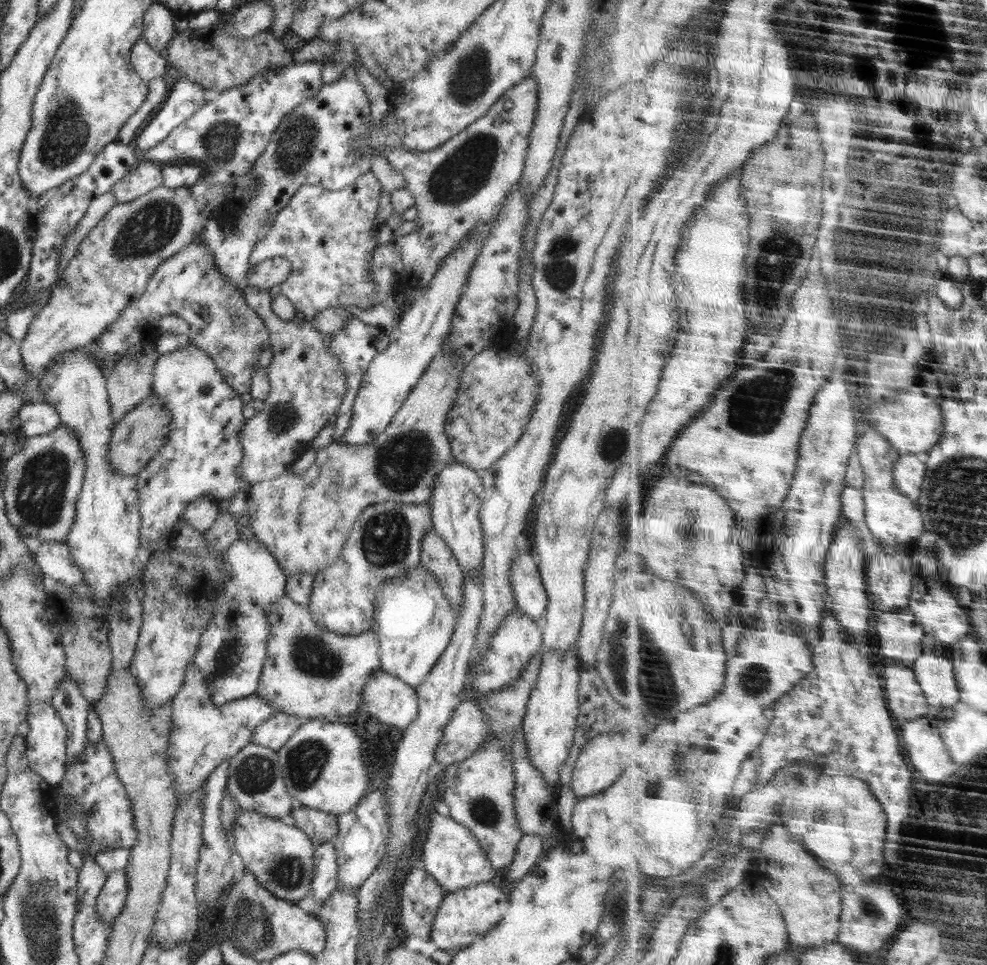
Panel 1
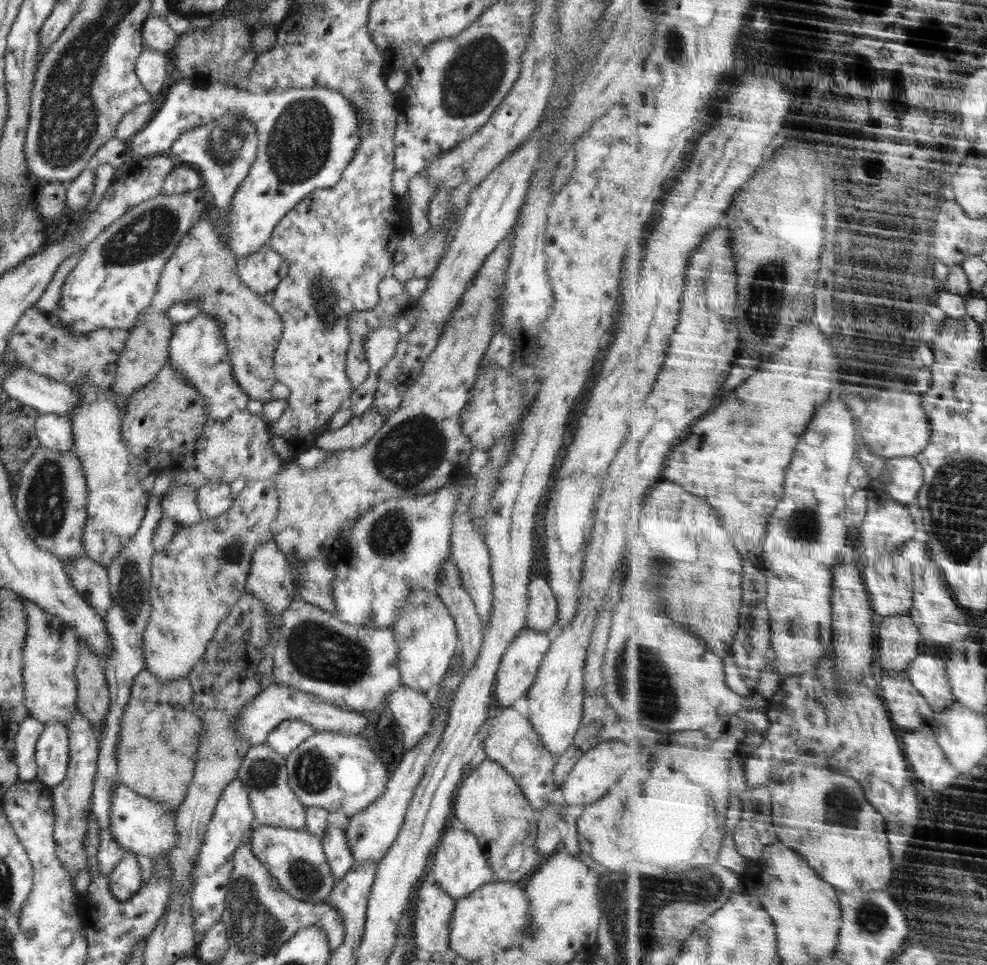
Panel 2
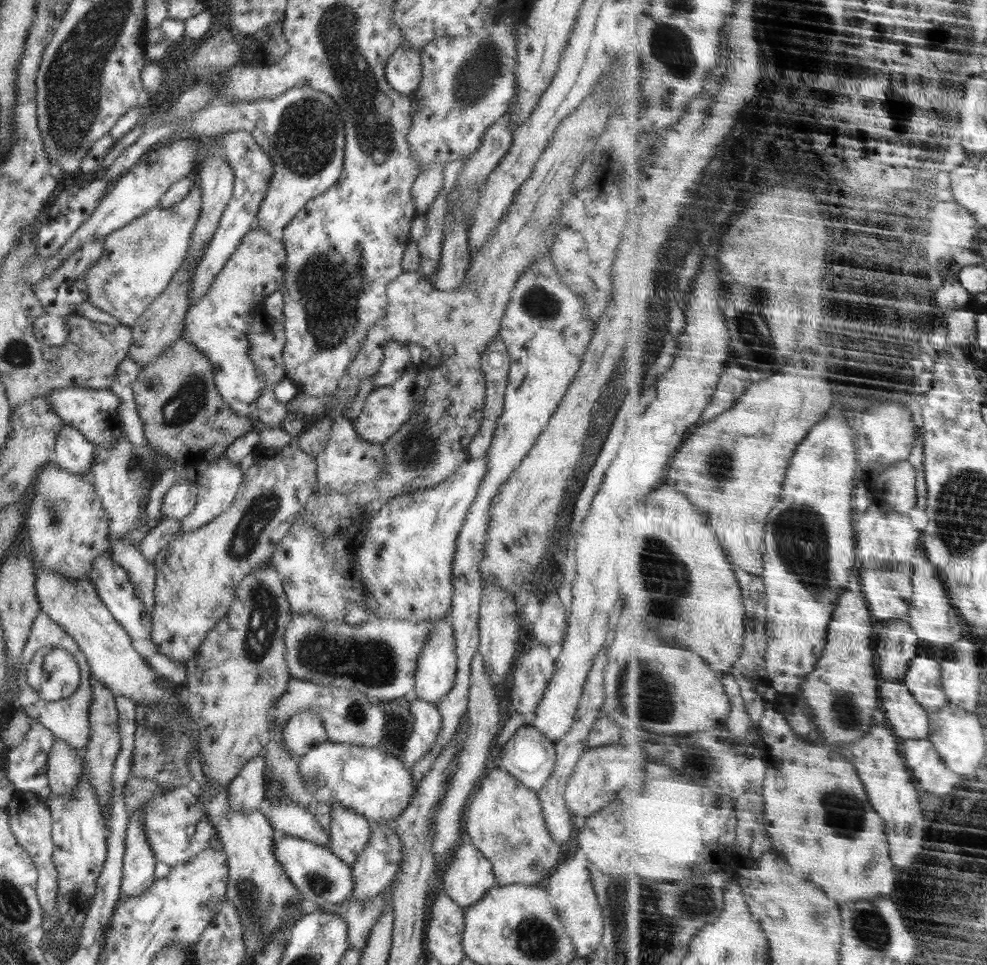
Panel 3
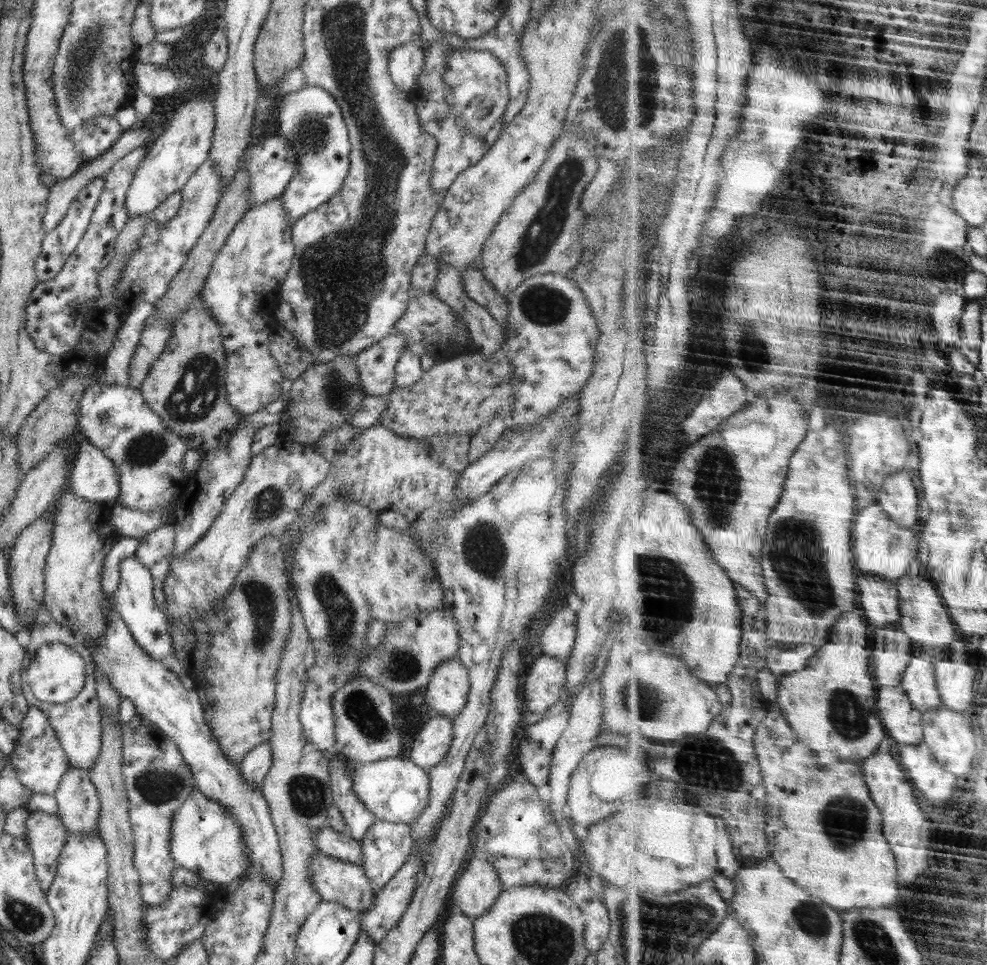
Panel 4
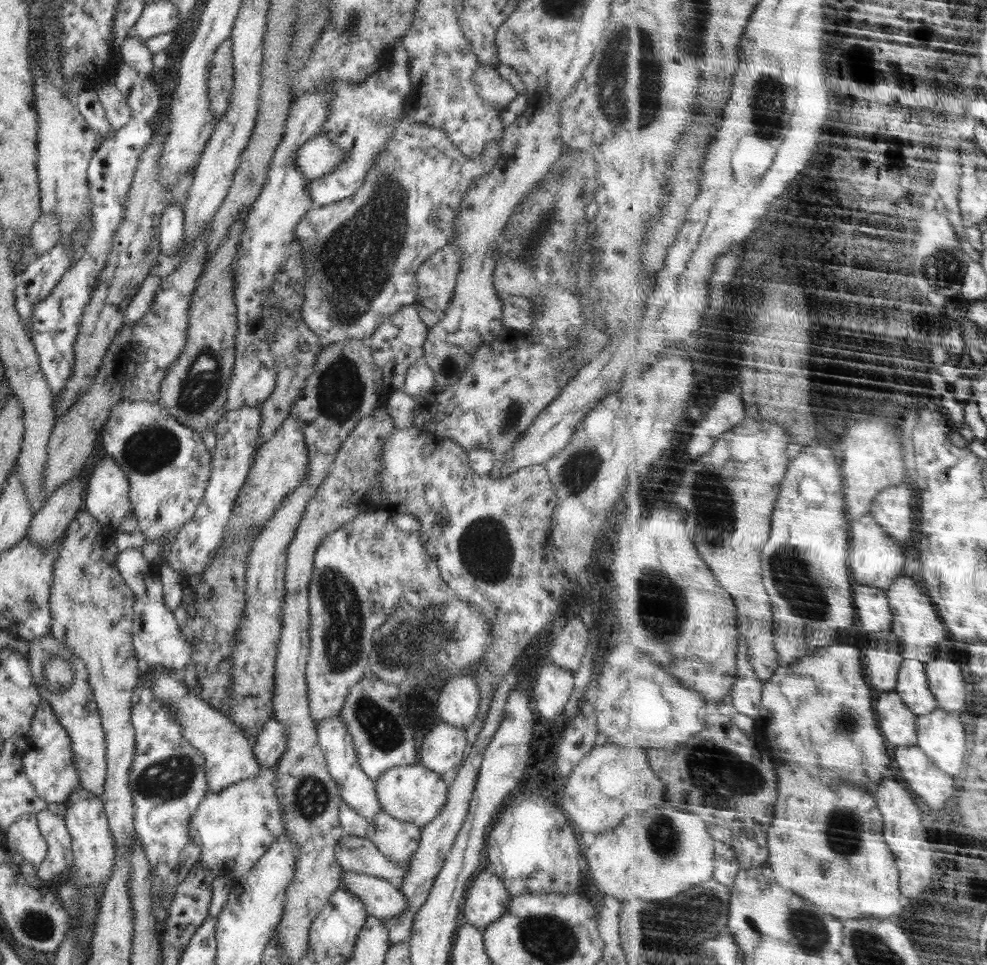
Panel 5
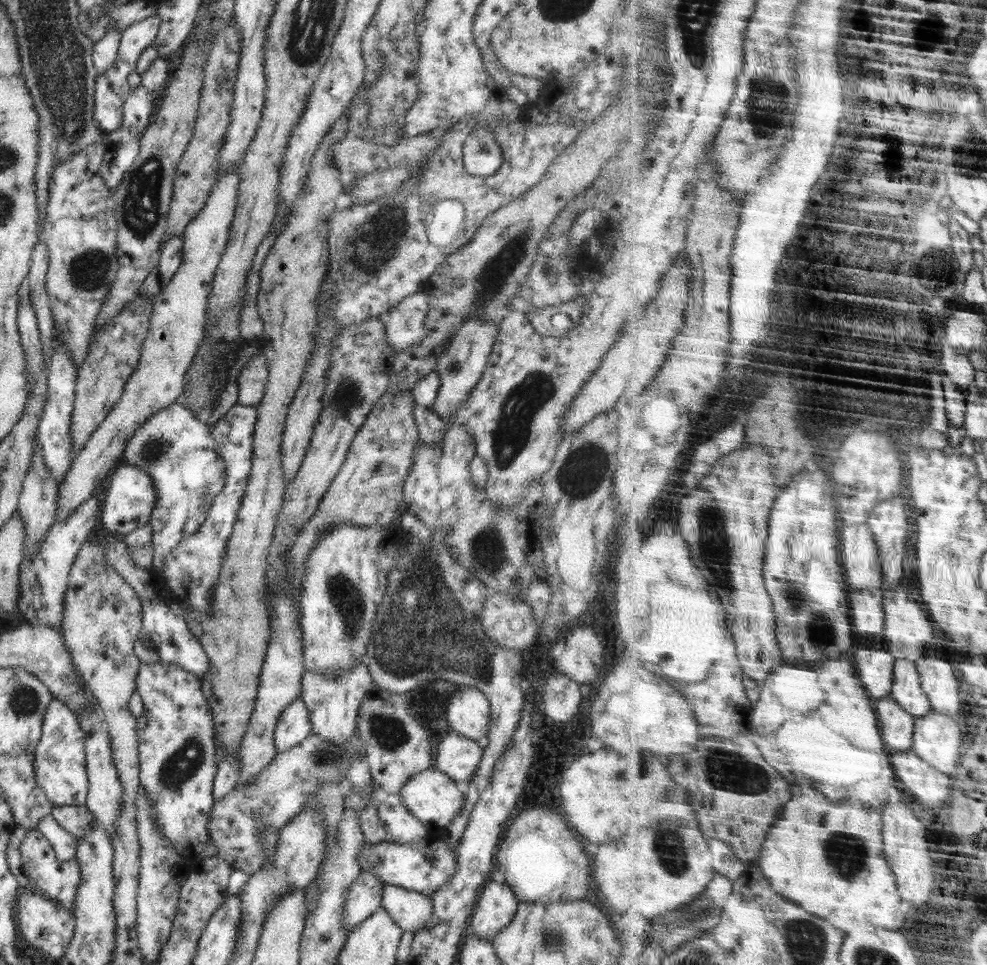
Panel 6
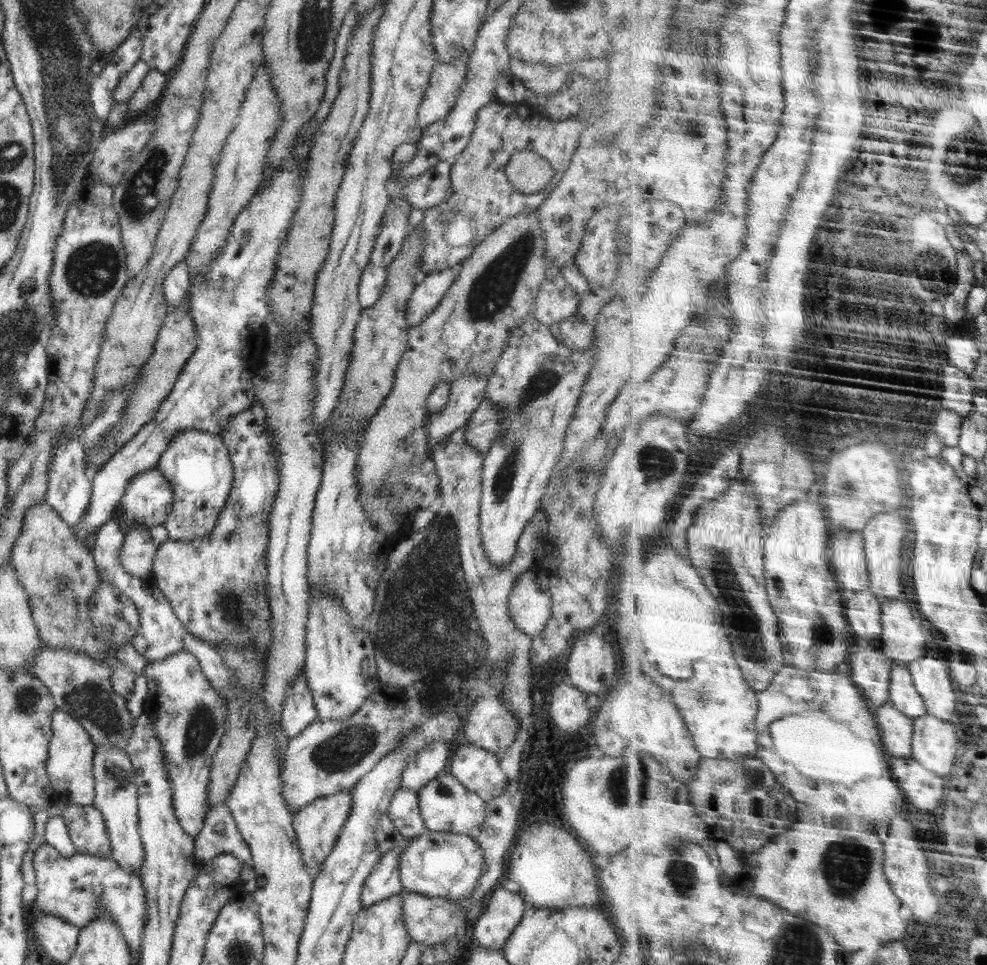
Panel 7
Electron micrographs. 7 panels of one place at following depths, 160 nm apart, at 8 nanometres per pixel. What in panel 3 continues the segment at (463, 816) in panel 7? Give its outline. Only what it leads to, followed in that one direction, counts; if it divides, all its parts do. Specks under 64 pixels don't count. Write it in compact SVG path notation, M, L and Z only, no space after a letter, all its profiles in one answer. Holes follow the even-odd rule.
M328 740L301 755L299 773L305 778L305 787L320 803L330 805L341 802L346 808L372 822L385 822L398 818L415 795L413 778L406 765L406 762L376 748L362 748Z

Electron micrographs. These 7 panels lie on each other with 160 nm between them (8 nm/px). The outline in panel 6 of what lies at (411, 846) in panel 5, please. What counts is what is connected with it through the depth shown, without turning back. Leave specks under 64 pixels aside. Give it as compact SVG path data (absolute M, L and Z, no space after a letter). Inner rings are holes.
M399 793L390 794L383 802L376 804L378 818L381 822L381 827L391 836L391 842L394 844L410 844L422 840L429 830L420 822L403 803Z

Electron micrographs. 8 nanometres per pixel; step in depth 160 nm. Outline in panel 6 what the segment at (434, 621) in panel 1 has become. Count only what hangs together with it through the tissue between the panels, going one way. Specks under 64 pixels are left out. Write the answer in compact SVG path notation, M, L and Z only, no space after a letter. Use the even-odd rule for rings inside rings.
M461 686L456 689L448 708L452 732L473 741L480 736L487 737L490 718L490 702L485 693L476 687Z

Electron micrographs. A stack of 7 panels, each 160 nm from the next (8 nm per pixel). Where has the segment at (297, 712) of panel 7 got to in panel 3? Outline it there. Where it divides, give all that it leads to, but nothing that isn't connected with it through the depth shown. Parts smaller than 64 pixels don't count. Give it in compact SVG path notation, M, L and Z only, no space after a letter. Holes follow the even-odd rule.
M264 754L256 755L250 762L240 769L240 772L227 785L229 805L234 812L250 811L261 808L263 798L266 796L266 782L264 772L266 770Z

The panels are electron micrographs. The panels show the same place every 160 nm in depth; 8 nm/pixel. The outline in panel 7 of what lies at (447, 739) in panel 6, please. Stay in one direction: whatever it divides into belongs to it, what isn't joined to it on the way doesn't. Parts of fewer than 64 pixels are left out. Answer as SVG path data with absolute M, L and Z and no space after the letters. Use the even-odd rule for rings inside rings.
M468 743L452 746L448 774L472 792L488 790L492 797L501 795L510 780L502 771L498 756Z

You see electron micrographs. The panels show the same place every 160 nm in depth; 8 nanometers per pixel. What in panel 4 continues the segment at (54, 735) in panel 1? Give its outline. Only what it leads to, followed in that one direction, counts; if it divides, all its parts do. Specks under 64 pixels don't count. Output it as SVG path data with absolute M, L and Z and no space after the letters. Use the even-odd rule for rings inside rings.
M70 765L54 795L57 815L68 832L99 836L100 801L88 772Z

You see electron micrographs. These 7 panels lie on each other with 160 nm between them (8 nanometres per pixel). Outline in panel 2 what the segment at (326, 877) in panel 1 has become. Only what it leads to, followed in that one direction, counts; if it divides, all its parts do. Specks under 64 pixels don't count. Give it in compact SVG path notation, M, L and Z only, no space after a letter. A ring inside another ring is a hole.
M328 823L325 837L322 841L322 849L326 855L328 866L335 880L344 878L344 875L353 867L354 859L350 847L348 847L345 827L338 827Z

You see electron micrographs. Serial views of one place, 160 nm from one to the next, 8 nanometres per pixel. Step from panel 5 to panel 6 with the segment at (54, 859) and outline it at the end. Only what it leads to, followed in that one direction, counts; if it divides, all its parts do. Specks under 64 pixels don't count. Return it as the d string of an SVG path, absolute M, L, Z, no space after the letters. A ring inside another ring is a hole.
M52 815L42 817L37 829L46 837L58 860L68 861L75 858L78 840L62 828Z

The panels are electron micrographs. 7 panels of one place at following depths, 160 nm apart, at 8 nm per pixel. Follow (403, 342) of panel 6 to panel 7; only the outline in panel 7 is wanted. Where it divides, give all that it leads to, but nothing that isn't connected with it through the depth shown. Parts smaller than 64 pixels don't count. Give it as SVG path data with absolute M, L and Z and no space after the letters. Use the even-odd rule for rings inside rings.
M458 263L446 270L434 271L419 280L407 300L405 319L408 326L416 326L438 306L460 271L461 263Z

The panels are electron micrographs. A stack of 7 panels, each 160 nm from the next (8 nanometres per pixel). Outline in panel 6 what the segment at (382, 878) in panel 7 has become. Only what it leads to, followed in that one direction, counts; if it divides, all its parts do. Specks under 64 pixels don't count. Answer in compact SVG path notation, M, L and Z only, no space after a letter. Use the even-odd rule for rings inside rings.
M362 871L347 889L343 902L341 923L348 934L363 920L381 907L383 886L387 885L375 874Z

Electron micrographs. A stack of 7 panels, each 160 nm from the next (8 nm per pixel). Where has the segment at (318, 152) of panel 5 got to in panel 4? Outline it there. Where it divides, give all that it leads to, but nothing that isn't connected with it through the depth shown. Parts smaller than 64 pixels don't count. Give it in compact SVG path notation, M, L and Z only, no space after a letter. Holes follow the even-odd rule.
M273 134L270 137L262 138L253 145L248 145L246 150L246 172L248 172L248 182L250 198L247 208L253 208L263 202L268 202L275 196L281 196L283 190L289 185L290 179L298 171L298 153L294 151L287 140Z

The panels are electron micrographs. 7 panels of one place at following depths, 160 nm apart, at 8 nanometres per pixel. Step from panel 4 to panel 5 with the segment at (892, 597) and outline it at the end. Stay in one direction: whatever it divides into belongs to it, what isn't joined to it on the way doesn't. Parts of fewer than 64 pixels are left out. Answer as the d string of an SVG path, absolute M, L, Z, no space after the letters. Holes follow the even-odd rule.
M856 584L854 600L859 620L868 634L884 634L894 626L889 594L876 586Z

